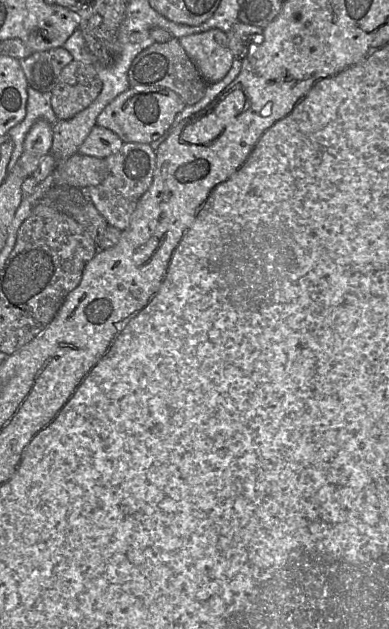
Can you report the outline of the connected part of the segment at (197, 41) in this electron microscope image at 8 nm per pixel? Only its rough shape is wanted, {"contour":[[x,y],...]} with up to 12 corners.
{"contour":[[226,32],[179,42],[206,82],[218,82],[234,56]]}

